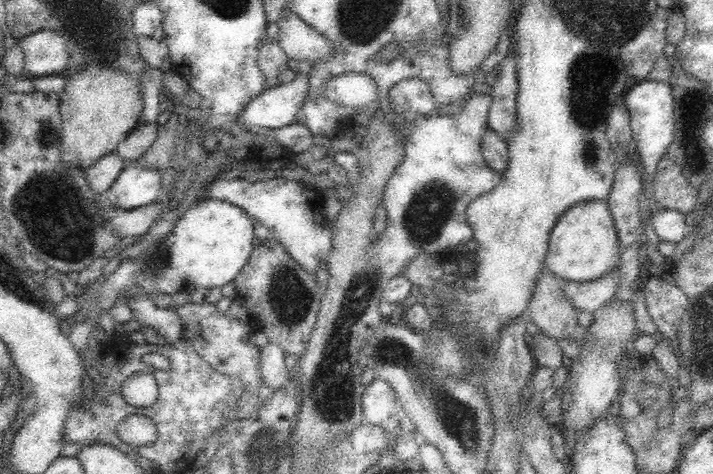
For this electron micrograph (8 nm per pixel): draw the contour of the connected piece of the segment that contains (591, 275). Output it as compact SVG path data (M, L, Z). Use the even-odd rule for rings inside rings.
M588 200L574 204L562 213L550 232L545 268L559 279L588 282L614 271L620 256L620 239L614 217L605 200Z

